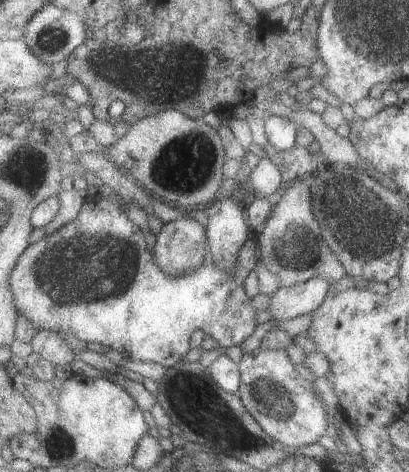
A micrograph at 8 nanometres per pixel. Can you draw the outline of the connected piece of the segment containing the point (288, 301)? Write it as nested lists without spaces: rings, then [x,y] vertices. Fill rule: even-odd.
[[[317,276],[307,282],[279,287],[272,296],[269,308],[273,320],[292,320],[305,314],[312,314],[327,299],[331,284],[333,285],[333,282],[329,282],[327,278]]]

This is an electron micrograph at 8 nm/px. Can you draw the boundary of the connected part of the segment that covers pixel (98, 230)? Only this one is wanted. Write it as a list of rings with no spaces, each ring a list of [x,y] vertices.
[[[92,192],[91,197],[83,208],[81,208],[81,212],[79,212],[77,218],[71,220],[71,222],[67,222],[55,234],[43,237],[39,242],[32,243],[23,252],[23,256],[19,258],[19,262],[17,262],[17,266],[15,266],[13,274],[11,274],[11,290],[15,294],[15,304],[17,304],[19,315],[23,314],[23,316],[27,316],[33,322],[33,326],[35,326],[37,332],[43,330],[67,332],[67,334],[73,334],[73,336],[77,336],[77,338],[81,338],[83,341],[99,343],[107,350],[117,350],[130,360],[158,363],[165,366],[165,369],[183,361],[185,354],[191,350],[191,334],[195,330],[201,330],[211,336],[217,341],[218,346],[223,348],[243,344],[249,336],[255,334],[255,330],[257,330],[257,326],[259,325],[257,320],[255,320],[255,316],[257,316],[259,311],[253,310],[253,304],[251,304],[252,298],[249,298],[247,292],[245,292],[245,278],[249,272],[256,270],[260,264],[257,246],[255,246],[253,240],[249,240],[245,244],[245,247],[241,248],[241,252],[239,252],[239,268],[235,272],[227,272],[227,270],[219,268],[215,264],[215,260],[209,258],[195,274],[174,278],[163,272],[163,268],[158,266],[153,250],[147,248],[147,240],[145,240],[144,232],[125,214],[125,208],[122,210],[118,202],[111,202],[103,196],[97,198],[97,200],[93,200],[93,198],[94,193]]]

